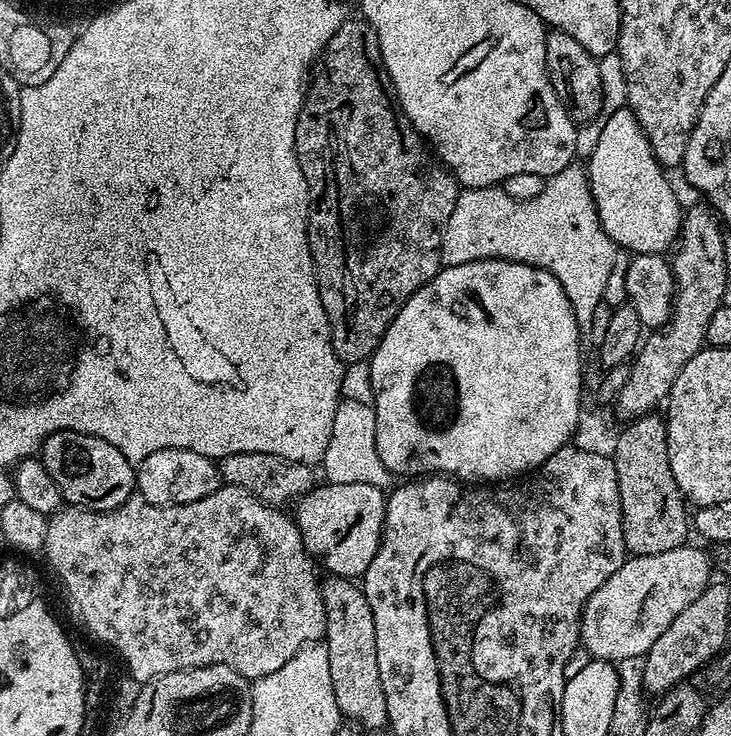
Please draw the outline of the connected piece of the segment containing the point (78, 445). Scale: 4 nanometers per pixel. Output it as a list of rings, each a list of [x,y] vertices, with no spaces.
[[[51,432],[44,439],[38,459],[58,482],[58,490],[69,505],[88,508],[91,512],[109,512],[130,499],[136,492],[136,470],[118,446],[110,446],[95,434],[85,432]]]

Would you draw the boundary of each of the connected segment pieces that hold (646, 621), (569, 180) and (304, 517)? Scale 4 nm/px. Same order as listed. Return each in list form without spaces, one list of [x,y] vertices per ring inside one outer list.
[[[688,547],[649,556],[629,555],[606,582],[590,594],[580,615],[582,648],[589,652],[589,657],[621,662],[647,656],[650,646],[662,638],[662,630],[666,630],[710,583],[708,575],[713,568],[710,556],[700,548]]]
[[[569,166],[558,174],[547,177],[544,192],[538,198],[530,198],[526,202],[518,202],[505,194],[503,187],[464,188],[460,197],[454,202],[454,214],[444,227],[442,246],[440,247],[441,265],[462,266],[475,260],[516,260],[520,264],[534,265],[546,269],[558,278],[562,288],[566,290],[571,308],[575,312],[579,332],[598,350],[602,346],[602,338],[610,326],[613,308],[603,303],[605,285],[610,277],[618,246],[602,230],[596,200],[592,197],[592,187],[588,184],[588,174],[583,167]]]
[[[324,482],[321,485],[295,501],[294,519],[302,534],[302,542],[313,561],[319,562],[322,568],[324,563],[328,574],[355,581],[363,577],[370,562],[374,562],[380,539],[384,537],[385,489],[366,482],[352,482],[350,485]]]

